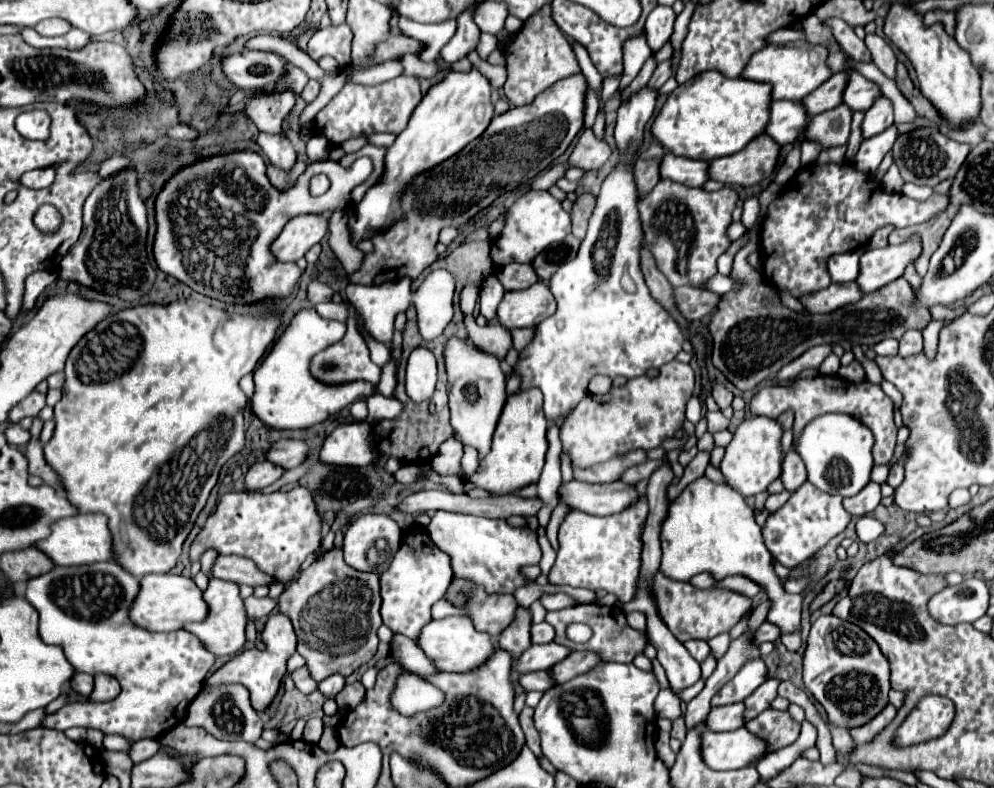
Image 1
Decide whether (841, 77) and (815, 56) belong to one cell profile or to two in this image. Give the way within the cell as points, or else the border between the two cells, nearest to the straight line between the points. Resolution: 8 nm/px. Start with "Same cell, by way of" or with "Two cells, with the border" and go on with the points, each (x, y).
Two cells, with the border (802, 101), (808, 94), (815, 92), (816, 88), (820, 88), (835, 73)

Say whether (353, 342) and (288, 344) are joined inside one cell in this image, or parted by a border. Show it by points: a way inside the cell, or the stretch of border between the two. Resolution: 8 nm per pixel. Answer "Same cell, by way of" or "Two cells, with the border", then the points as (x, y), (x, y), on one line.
Two cells, with the border (346, 324), (347, 332), (344, 338), (328, 346), (328, 348), (316, 354), (310, 360), (309, 373), (311, 373), (311, 377), (324, 383)

